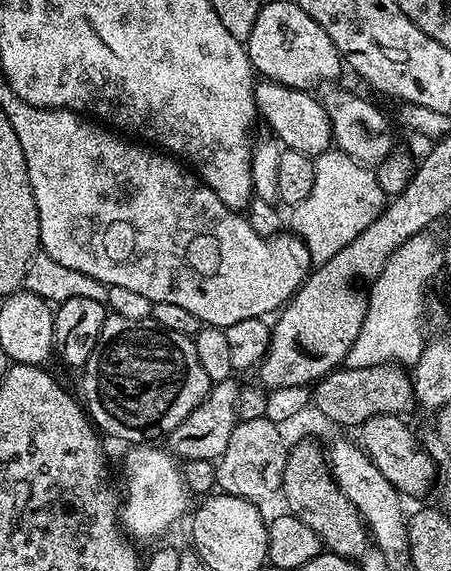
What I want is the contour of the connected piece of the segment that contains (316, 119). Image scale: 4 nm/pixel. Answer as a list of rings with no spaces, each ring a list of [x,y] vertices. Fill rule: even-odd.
[[[259,81],[254,88],[254,99],[258,105],[261,121],[270,125],[269,133],[277,138],[285,149],[304,152],[311,156],[323,154],[331,149],[334,133],[330,127],[330,117],[321,101],[308,90],[293,90],[284,84]]]

